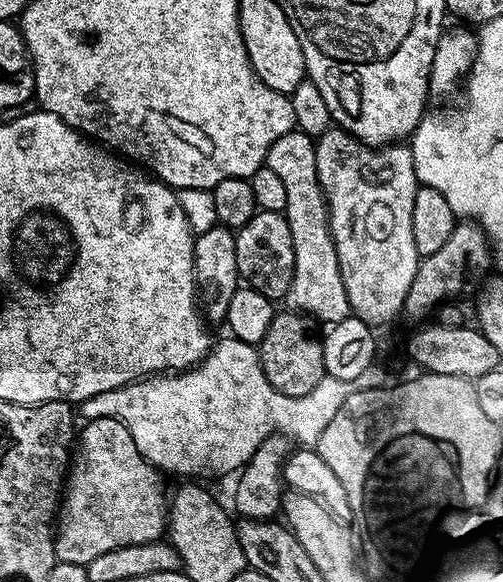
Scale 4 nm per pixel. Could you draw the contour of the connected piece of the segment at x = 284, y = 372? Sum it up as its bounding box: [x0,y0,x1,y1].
[259,310,325,396]

